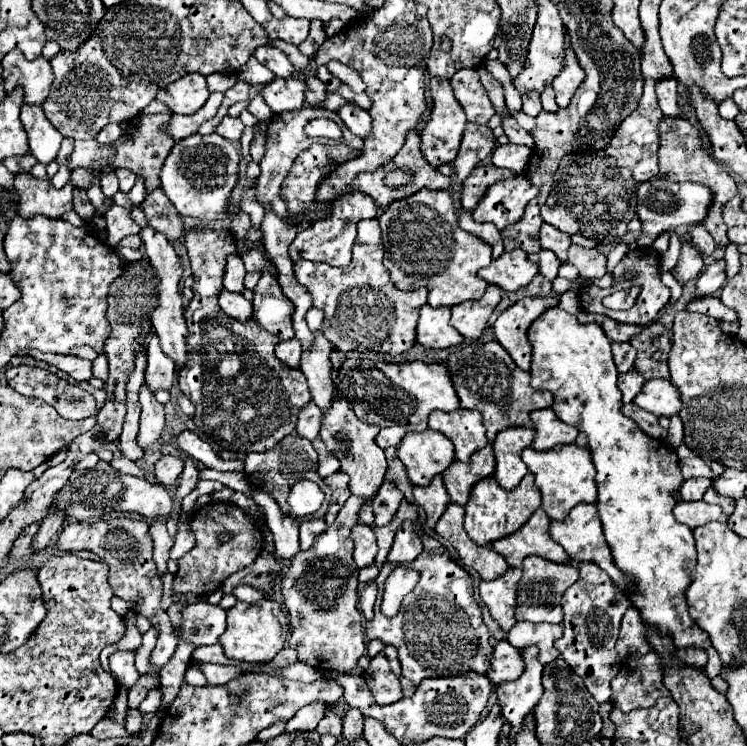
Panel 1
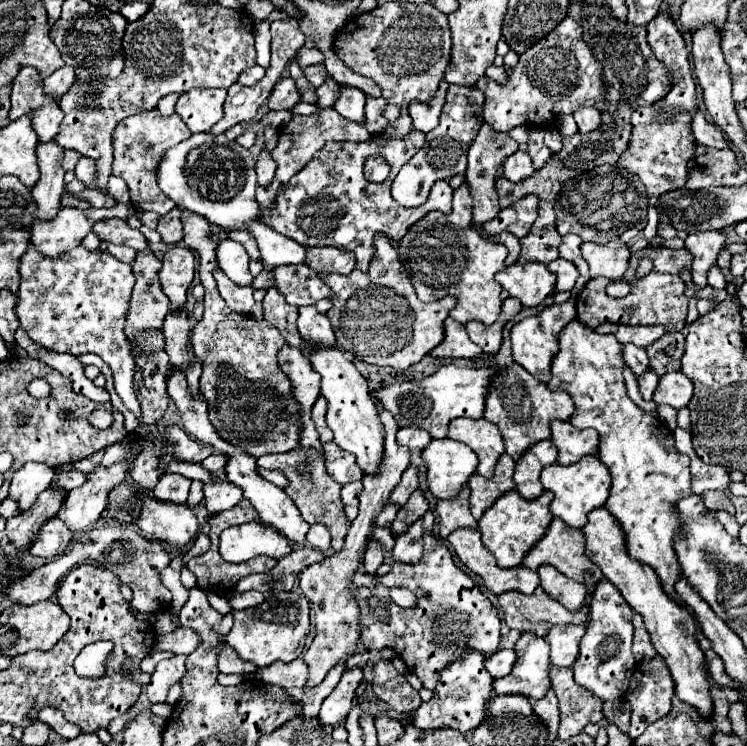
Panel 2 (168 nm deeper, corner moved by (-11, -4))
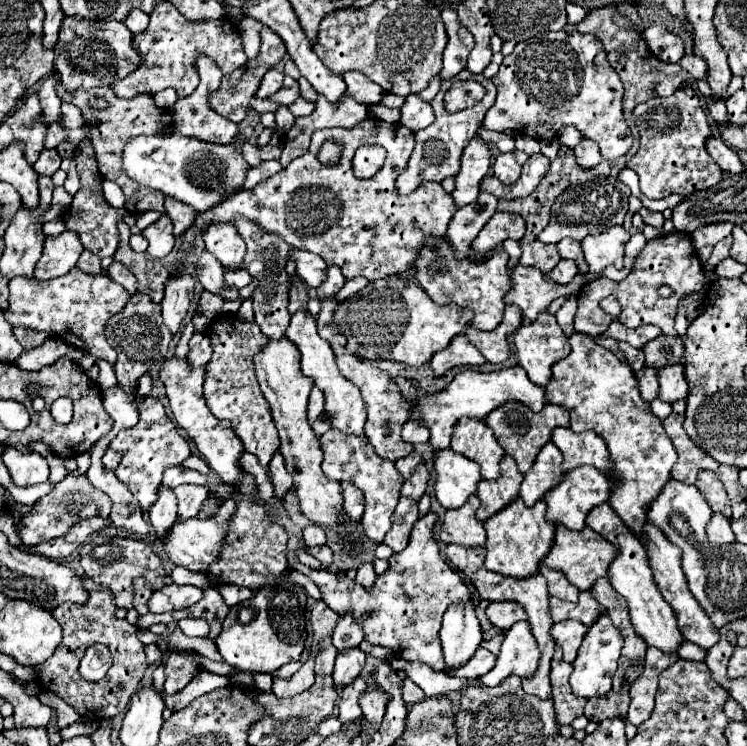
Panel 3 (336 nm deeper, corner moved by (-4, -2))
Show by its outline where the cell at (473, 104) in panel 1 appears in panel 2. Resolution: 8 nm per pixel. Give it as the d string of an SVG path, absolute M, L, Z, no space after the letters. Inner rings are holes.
M566 17L554 31L550 31L536 45L526 49L522 53L518 65L506 69L506 73L508 73L508 79L506 79L504 85L496 83L490 77L482 77L476 83L478 89L484 91L484 95L486 95L484 121L488 125L492 125L492 129L496 129L496 131L508 133L510 129L514 129L518 125L526 125L526 127L530 125L530 127L538 127L538 129L548 129L548 127L554 127L556 121L562 115L574 113L580 107L596 107L600 113L608 111L608 105L606 105L606 83L604 83L602 65L600 65L600 61L594 59L592 49L582 39L580 25L576 25L576 21L572 21L570 17Z

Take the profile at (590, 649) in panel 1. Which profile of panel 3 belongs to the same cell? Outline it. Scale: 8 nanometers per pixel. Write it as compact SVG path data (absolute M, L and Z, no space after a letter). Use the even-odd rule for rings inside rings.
M605 611L605 615L601 615L601 619L597 619L597 623L593 623L593 627L589 627L577 659L573 661L573 673L571 673L571 689L575 695L579 697L601 697L605 693L611 691L611 681L613 681L613 673L617 671L617 659L619 659L619 651L623 647L623 635L621 631L617 631L617 627L613 627L609 613Z

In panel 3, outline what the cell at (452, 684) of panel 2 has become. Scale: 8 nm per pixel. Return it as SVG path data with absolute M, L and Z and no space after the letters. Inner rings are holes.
M469 603L451 605L449 611L443 615L443 627L441 627L445 673L463 667L463 663L475 655L481 641L483 631L475 615L475 609Z

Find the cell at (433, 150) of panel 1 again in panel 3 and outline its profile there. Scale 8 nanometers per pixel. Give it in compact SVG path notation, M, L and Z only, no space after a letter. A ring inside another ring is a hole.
M463 69L459 75L455 75L453 79L447 79L447 81L441 81L441 89L439 93L435 95L435 99L431 101L433 105L433 111L435 111L435 121L427 127L427 129L421 129L415 133L415 149L409 157L409 163L405 167L405 171L397 177L395 181L395 187L397 187L397 193L401 195L411 195L419 185L421 181L437 181L441 183L445 177L455 177L459 173L459 157L463 153L463 149L467 147L467 143L473 139L475 131L481 127L483 123L483 117L487 113L487 109L493 105L495 101L495 85L491 83L491 79L485 79L483 75L477 75L473 77L467 69ZM467 79L475 79L479 81L481 85L487 85L487 93L485 97L473 105L471 109L465 109L465 111L457 111L457 113L449 113L445 109L445 103L443 103L443 97L445 93L449 91L449 87L455 83L455 81L467 81Z

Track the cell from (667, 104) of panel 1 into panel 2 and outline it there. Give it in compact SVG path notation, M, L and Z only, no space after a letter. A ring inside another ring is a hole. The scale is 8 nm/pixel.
M700 111L696 113L696 117L692 121L692 131L696 135L698 145L712 147L712 149L728 149L728 141L724 137L724 133L720 129L716 129L716 125L706 121L706 117Z

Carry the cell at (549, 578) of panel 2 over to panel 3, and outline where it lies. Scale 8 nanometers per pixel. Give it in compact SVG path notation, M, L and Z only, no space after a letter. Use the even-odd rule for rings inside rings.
M541 565L541 571L539 571L539 573L547 579L547 587L549 587L549 593L551 593L553 597L559 597L559 599L577 603L579 589L577 589L573 583L569 583L563 573L551 571L551 569L547 569L545 565Z

